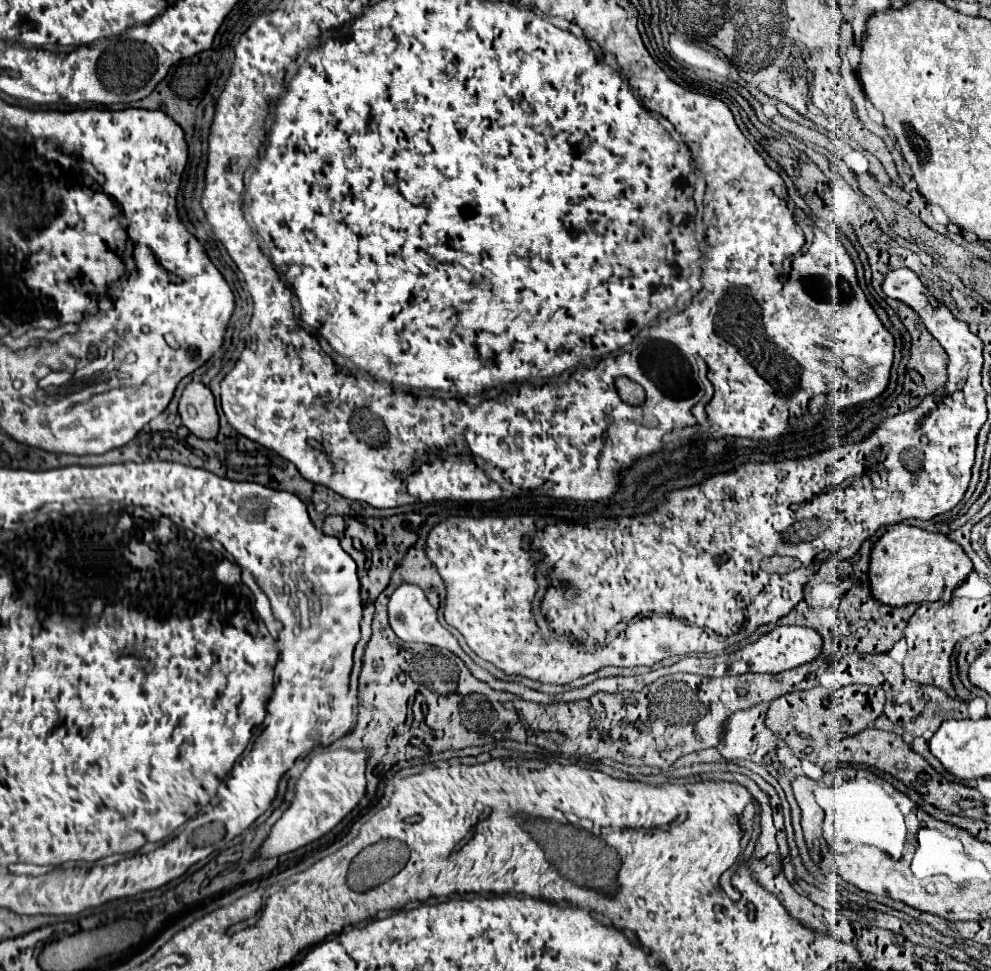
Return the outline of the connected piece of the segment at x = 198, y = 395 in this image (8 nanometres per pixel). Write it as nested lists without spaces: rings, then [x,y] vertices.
[[[190,381],[180,397],[178,413],[182,417],[182,423],[196,437],[214,439],[218,435],[218,413],[214,405],[214,395],[206,385]]]

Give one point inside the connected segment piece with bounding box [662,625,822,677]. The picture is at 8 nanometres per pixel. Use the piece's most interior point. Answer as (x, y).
(787, 646)

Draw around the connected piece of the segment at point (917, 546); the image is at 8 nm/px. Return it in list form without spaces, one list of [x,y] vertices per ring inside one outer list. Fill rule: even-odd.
[[[908,523],[892,525],[872,549],[872,593],[886,605],[902,607],[918,601],[950,601],[952,591],[970,575],[972,561],[964,549],[942,533],[928,533]]]

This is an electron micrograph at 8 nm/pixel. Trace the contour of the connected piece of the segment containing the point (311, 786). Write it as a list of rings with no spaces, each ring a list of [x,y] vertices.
[[[336,749],[328,753],[318,753],[310,759],[304,773],[298,777],[294,801],[284,811],[284,815],[272,827],[268,839],[264,841],[260,855],[274,857],[290,853],[306,843],[320,839],[332,827],[336,827],[364,797],[366,791],[366,761],[370,749]]]

